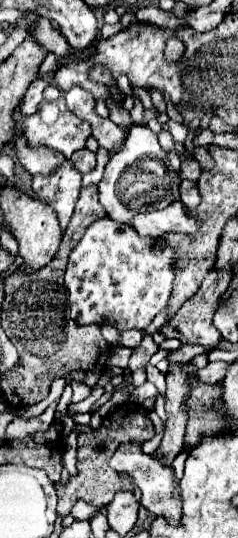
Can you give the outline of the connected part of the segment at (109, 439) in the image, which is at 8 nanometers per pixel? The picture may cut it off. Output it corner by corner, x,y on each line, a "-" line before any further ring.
122,405
112,413
112,421
104,421
104,425
92,433
80,433
78,435
78,473
74,477
68,479
68,483
60,485
56,483
56,491
58,491
58,513
62,517
66,517
70,513
70,507
78,501
84,499
86,503
94,505
94,507
104,507
112,501
114,493
124,489
128,483
122,481
118,477
118,473
108,465
112,453
116,451
118,445
122,445
124,441
148,441
154,437
156,431
152,431
152,421
144,415
138,415
132,405

